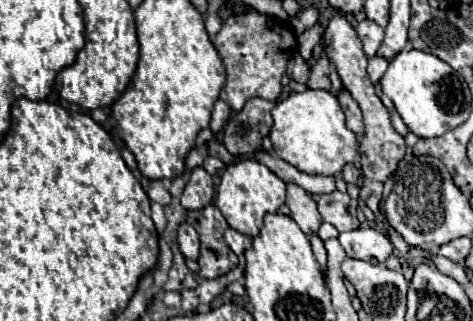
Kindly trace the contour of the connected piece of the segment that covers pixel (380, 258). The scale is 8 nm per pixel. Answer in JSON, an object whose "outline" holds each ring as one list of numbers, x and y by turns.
{"outline":[[360,227,354,231,340,233,338,239,348,257,362,259,372,265,384,263,394,251,394,245,390,243,390,239,372,227]]}

